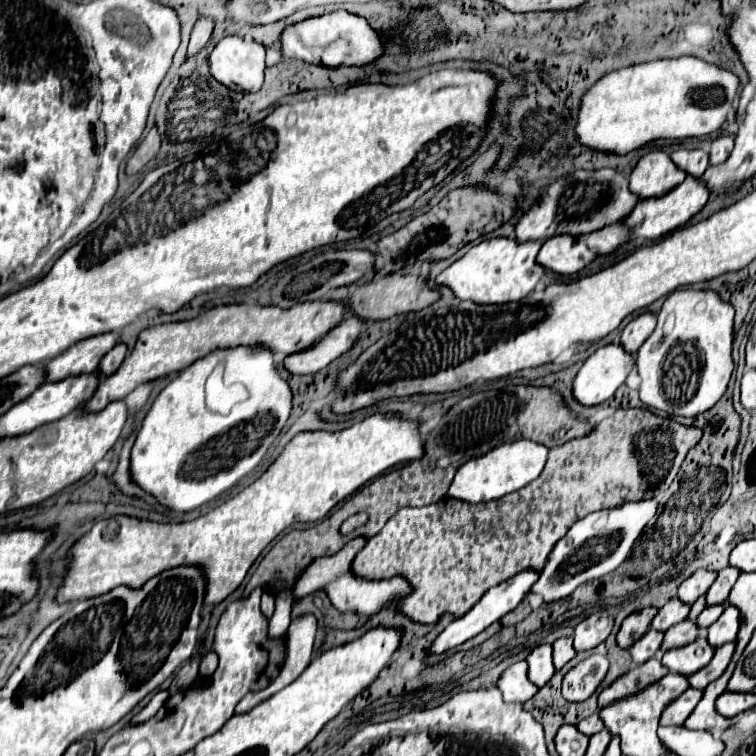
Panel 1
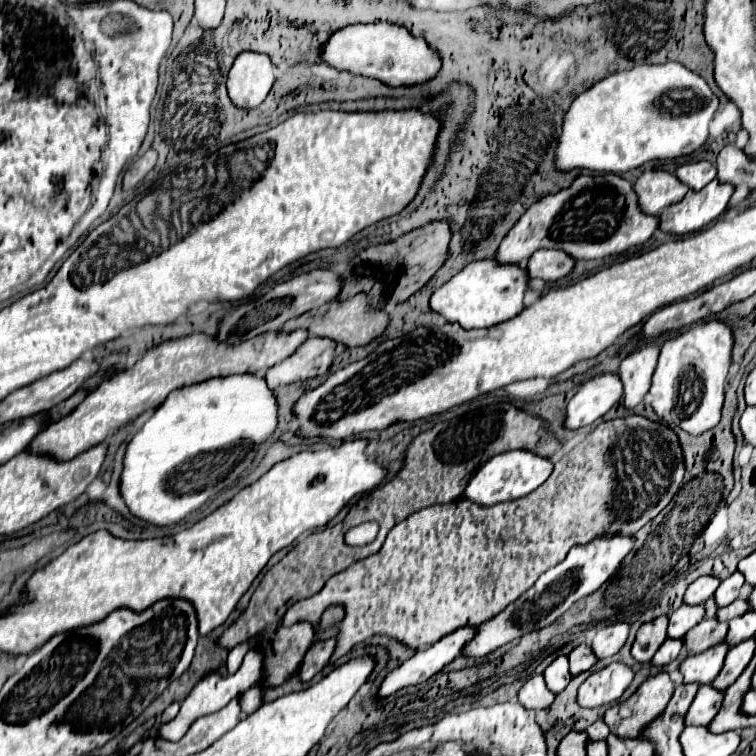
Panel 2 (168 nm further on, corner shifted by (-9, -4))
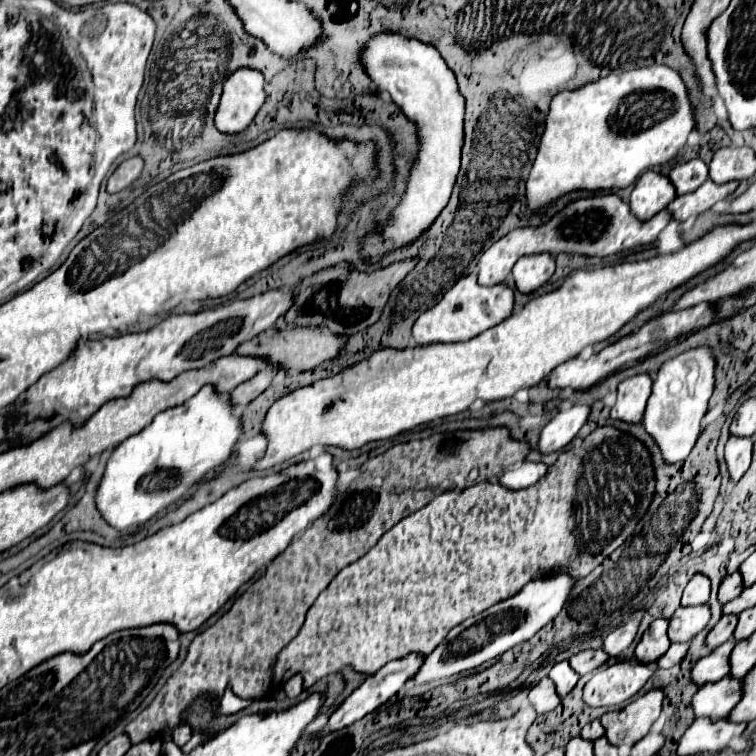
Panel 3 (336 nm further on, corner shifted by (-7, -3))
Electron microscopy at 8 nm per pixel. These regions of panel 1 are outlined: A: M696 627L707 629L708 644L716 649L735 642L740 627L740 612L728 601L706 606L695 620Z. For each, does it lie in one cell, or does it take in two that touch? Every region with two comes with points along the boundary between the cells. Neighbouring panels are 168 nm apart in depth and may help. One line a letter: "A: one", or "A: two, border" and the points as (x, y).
A: two, border (723, 604), (724, 608), (719, 617), (706, 628)

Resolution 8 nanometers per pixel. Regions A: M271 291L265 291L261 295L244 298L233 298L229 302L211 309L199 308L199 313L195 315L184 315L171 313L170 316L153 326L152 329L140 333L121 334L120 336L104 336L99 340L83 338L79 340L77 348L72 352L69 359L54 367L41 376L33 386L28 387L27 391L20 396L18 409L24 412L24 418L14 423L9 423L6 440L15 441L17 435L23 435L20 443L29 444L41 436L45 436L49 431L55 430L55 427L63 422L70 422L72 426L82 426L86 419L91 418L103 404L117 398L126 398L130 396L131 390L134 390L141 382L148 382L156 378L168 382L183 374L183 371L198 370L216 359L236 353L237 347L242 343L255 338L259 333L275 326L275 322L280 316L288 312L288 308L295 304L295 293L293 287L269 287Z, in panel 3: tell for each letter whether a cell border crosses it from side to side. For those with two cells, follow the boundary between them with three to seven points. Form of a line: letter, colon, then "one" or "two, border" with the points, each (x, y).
A: one

